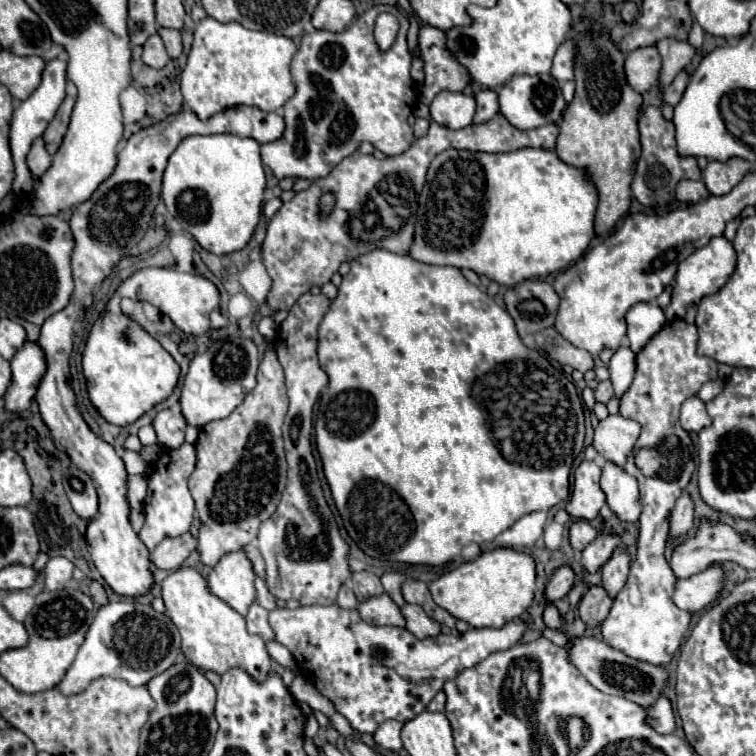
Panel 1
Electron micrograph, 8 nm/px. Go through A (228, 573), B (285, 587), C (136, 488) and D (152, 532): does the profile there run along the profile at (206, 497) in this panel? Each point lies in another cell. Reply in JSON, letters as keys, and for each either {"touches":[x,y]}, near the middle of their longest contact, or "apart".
{"A":{"touches":[224,555]},"B":{"touches":[282,438]},"C":"apart","D":{"touches":[190,477]}}

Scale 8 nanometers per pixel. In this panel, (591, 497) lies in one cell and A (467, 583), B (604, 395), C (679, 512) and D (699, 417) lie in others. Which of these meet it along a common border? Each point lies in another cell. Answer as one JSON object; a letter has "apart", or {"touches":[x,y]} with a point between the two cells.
{"A":"apart","B":"apart","C":"apart","D":"apart"}

